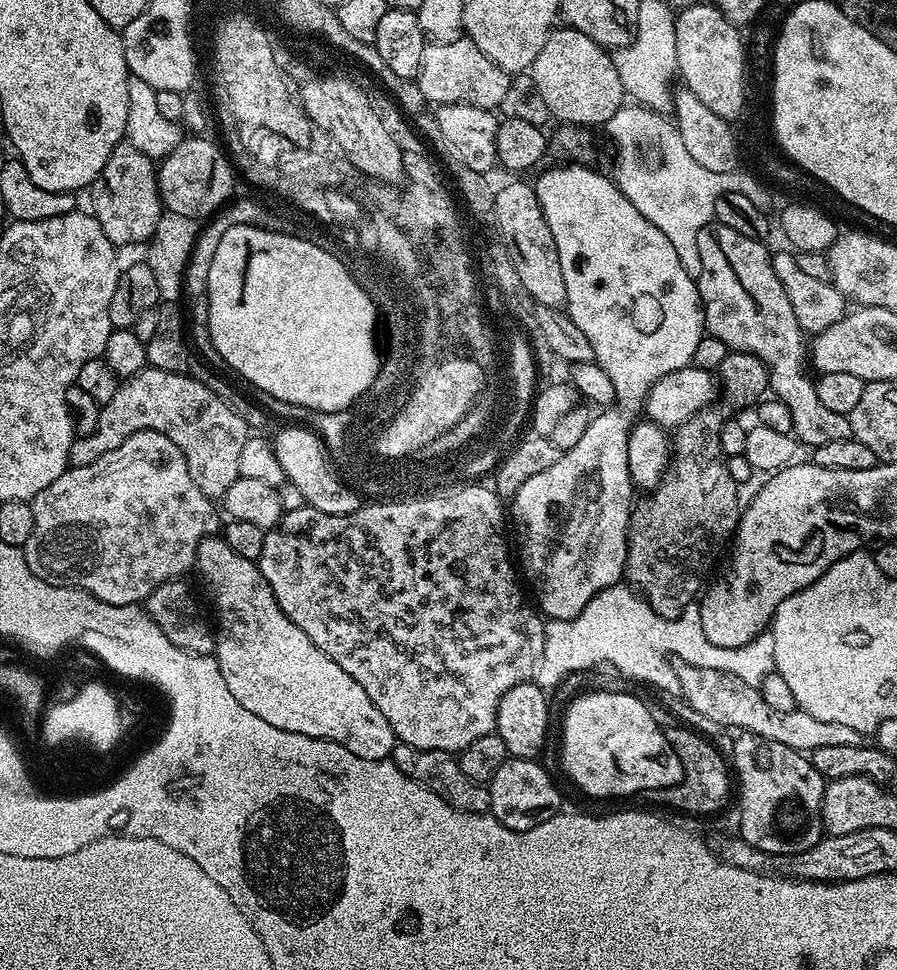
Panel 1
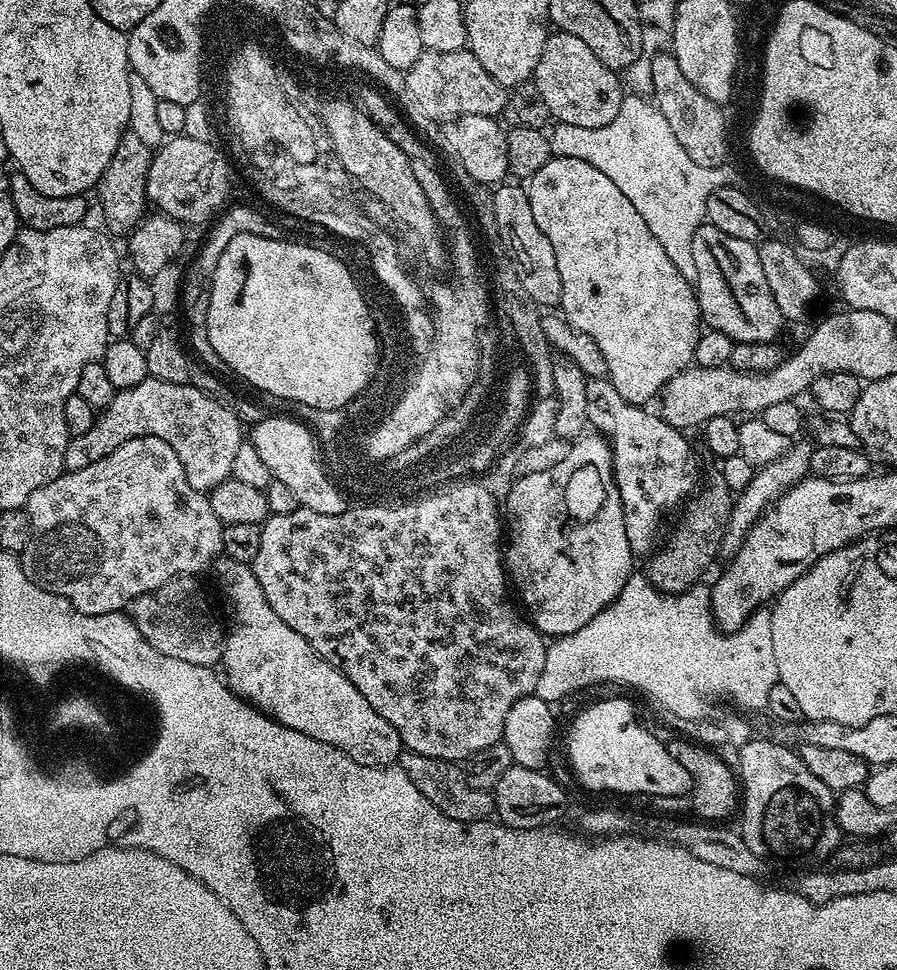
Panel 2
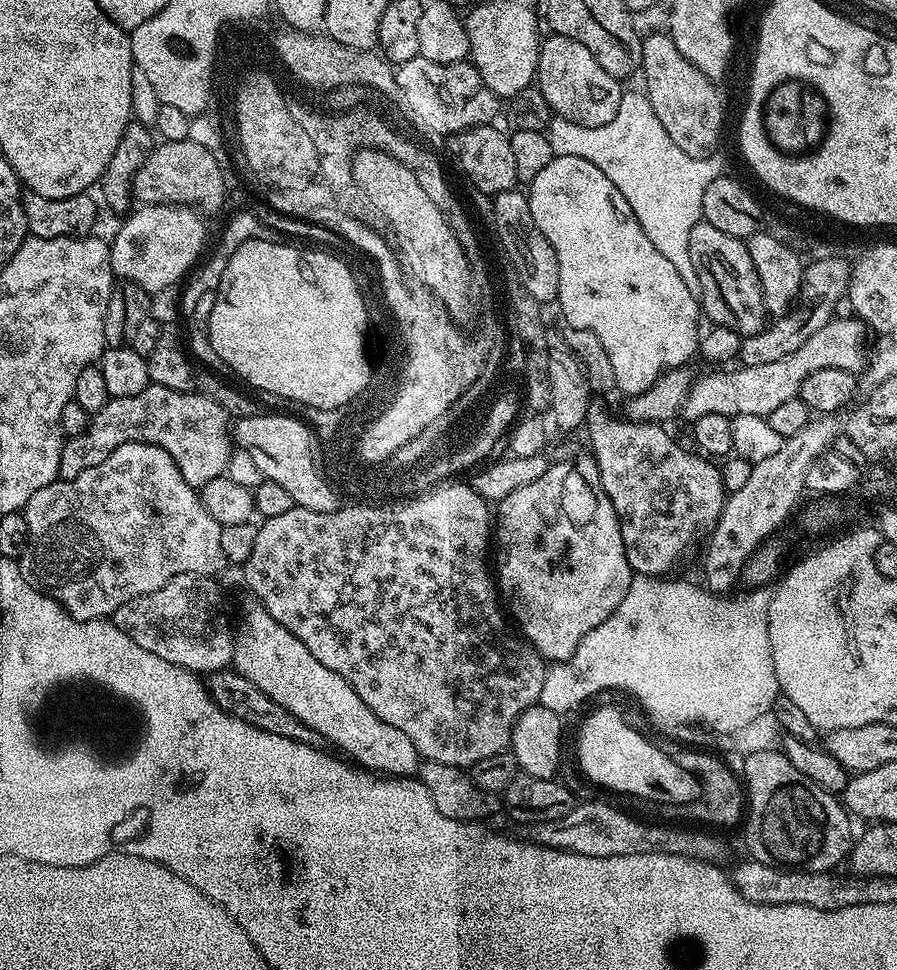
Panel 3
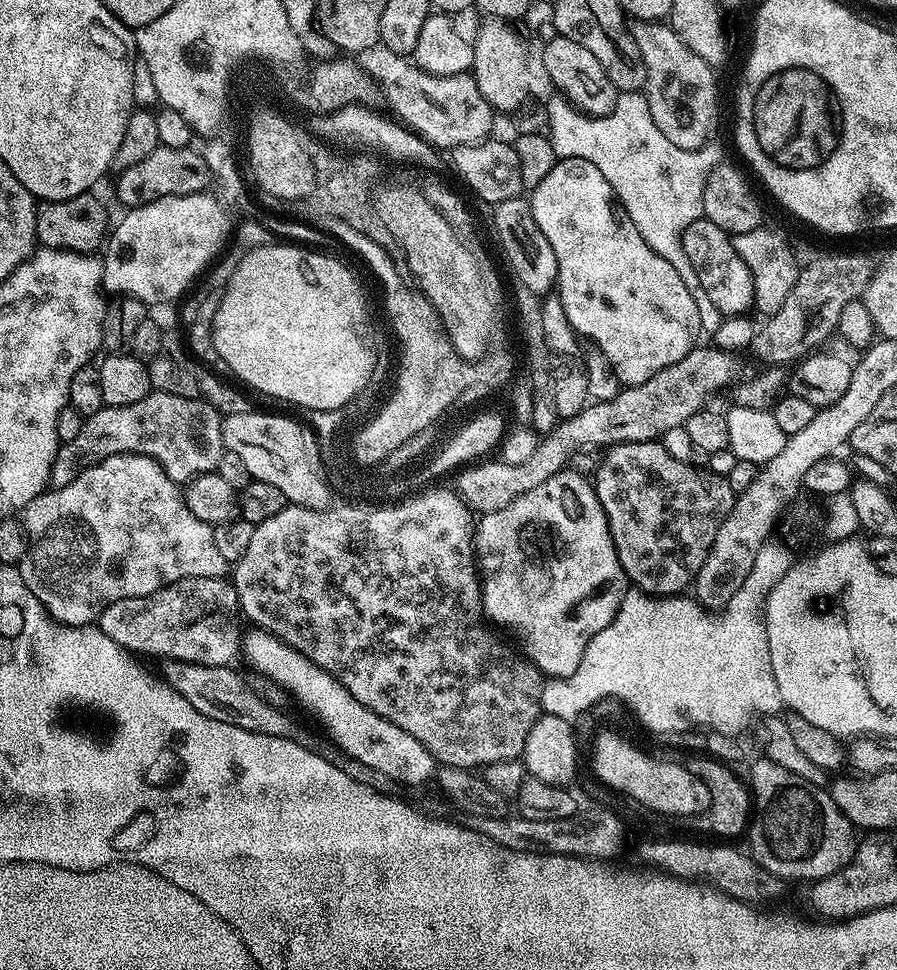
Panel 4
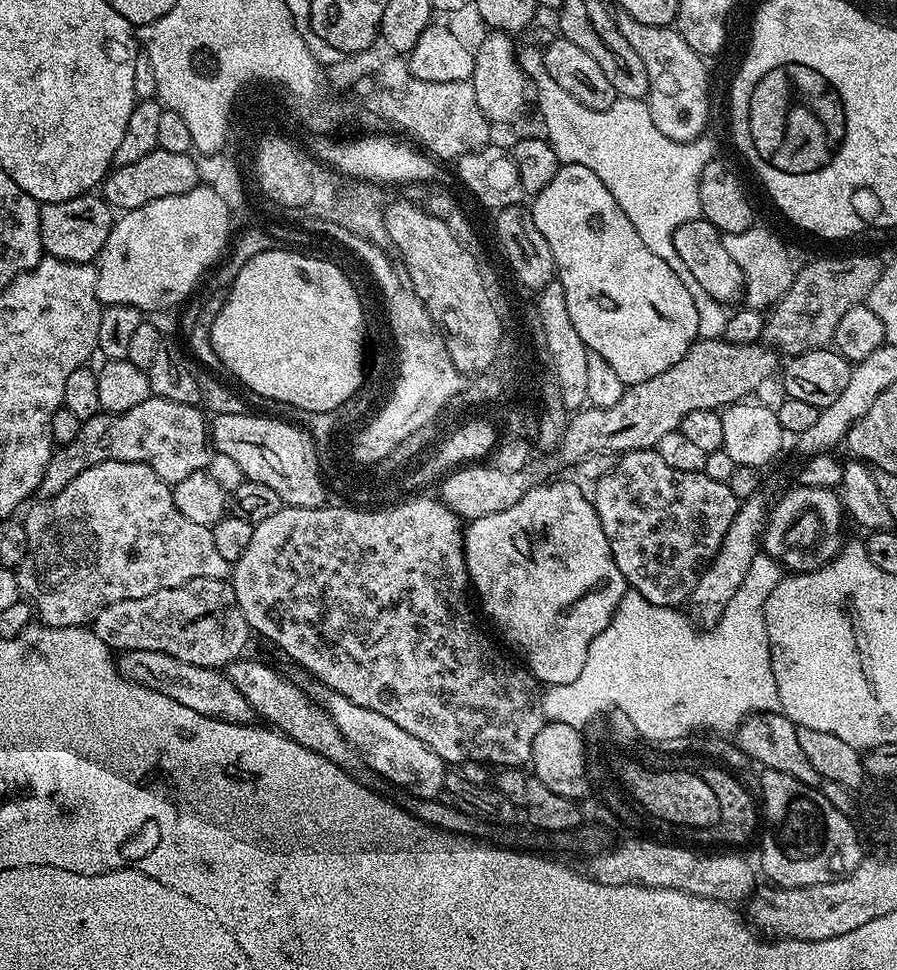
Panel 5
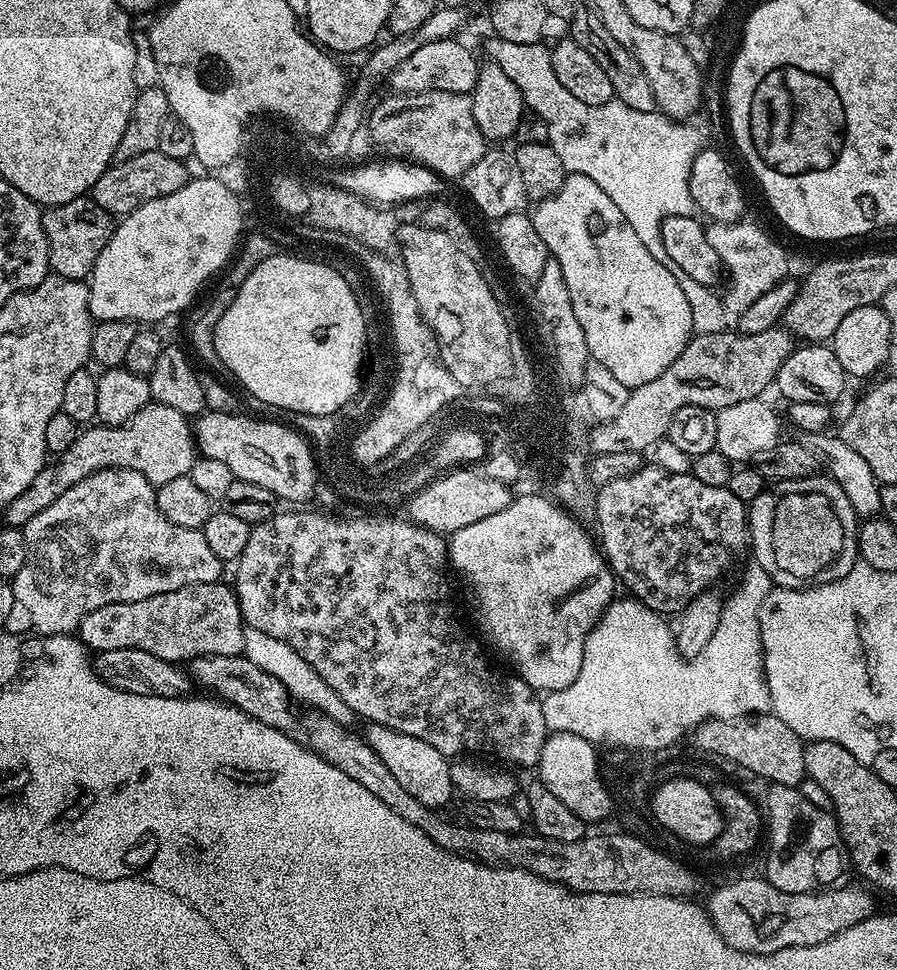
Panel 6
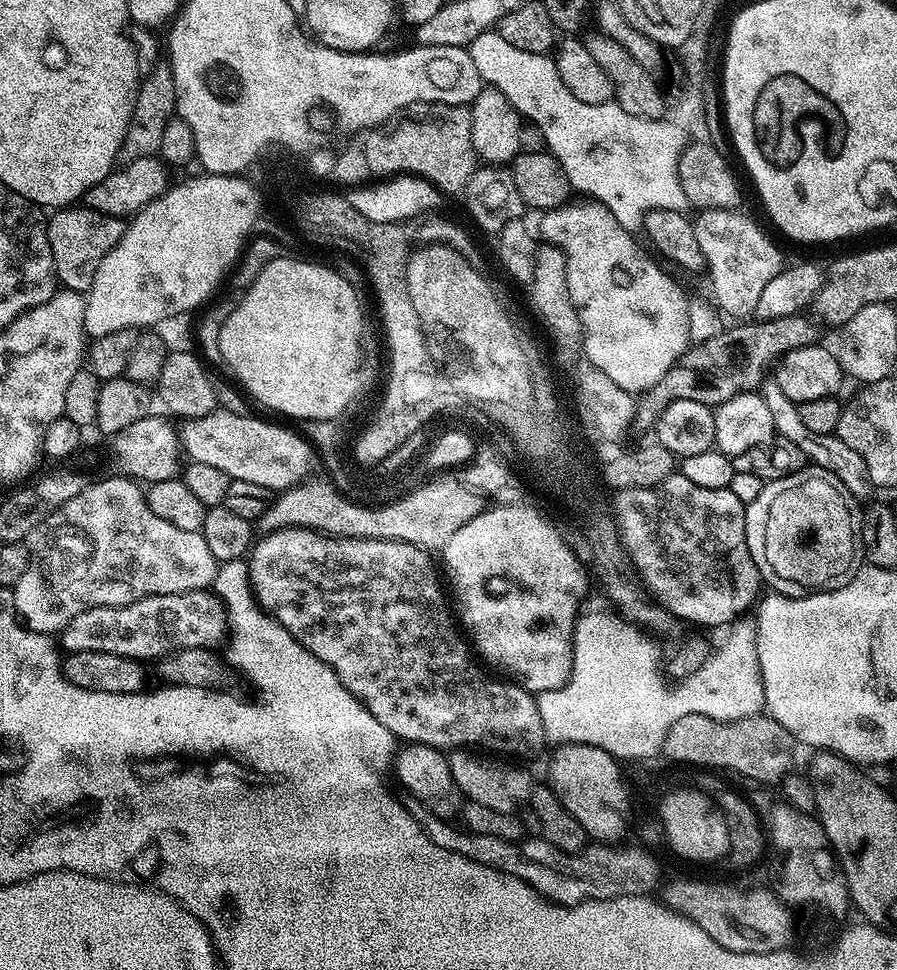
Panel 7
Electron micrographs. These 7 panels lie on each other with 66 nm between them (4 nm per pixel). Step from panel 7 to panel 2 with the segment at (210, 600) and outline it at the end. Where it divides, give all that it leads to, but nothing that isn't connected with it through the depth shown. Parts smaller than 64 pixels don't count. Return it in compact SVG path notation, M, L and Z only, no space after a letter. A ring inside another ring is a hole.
M175 576L170 582L158 586L158 590L150 590L139 596L137 600L133 600L130 605L130 615L132 623L140 631L142 638L146 642L150 642L150 646L154 646L154 650L158 650L170 658L190 662L194 666L212 668L223 661L226 632L222 624L220 628L219 622L216 621L216 616L212 613L212 604L208 601L208 596L198 581L196 576Z

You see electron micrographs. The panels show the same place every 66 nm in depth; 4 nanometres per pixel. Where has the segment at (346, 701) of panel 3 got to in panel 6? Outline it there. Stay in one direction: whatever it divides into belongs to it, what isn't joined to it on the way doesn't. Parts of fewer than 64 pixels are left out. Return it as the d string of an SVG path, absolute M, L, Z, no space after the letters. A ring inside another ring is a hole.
M369 723L366 741L373 748L374 754L382 760L383 765L394 774L394 780L402 786L406 794L410 794L421 808L440 808L448 804L454 795L451 782L451 766L449 757L444 756L430 742L422 742L422 738L410 738L410 734L402 734L393 728L381 724Z

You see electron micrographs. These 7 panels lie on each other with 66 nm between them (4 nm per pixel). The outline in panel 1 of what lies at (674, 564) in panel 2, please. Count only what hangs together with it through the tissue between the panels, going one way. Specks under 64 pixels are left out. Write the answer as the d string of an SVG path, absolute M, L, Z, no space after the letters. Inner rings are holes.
M712 406L705 408L675 429L674 451L671 453L667 472L659 484L647 493L648 500L641 504L639 501L633 507L632 518L628 521L628 553L624 576L627 583L647 599L648 605L656 611L657 616L667 620L680 616L701 595L709 579L708 571L712 568L716 551L733 539L736 525L740 523L741 489L734 478L730 478L728 457L724 455L720 445L720 431L726 416L714 409Z

